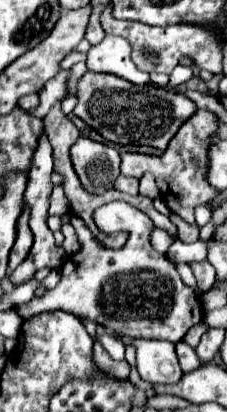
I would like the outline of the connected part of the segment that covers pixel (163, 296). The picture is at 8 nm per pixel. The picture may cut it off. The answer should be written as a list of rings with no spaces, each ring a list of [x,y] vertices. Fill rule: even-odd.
[[[72,216],[72,226],[82,244],[80,252],[74,256],[68,256],[64,260],[66,264],[62,266],[62,280],[54,290],[48,290],[44,296],[34,296],[30,302],[16,306],[16,312],[24,320],[34,314],[42,314],[42,312],[66,310],[78,318],[90,318],[96,324],[102,324],[104,328],[108,328],[108,332],[122,332],[132,338],[170,340],[172,344],[178,344],[192,326],[196,326],[198,322],[204,320],[204,310],[196,302],[194,290],[188,288],[180,280],[174,264],[164,254],[160,254],[152,248],[148,236],[128,236],[128,242],[122,248],[112,250],[112,248],[102,246],[92,236],[92,232],[86,228],[86,224],[82,224],[82,220],[78,220],[78,216]]]

